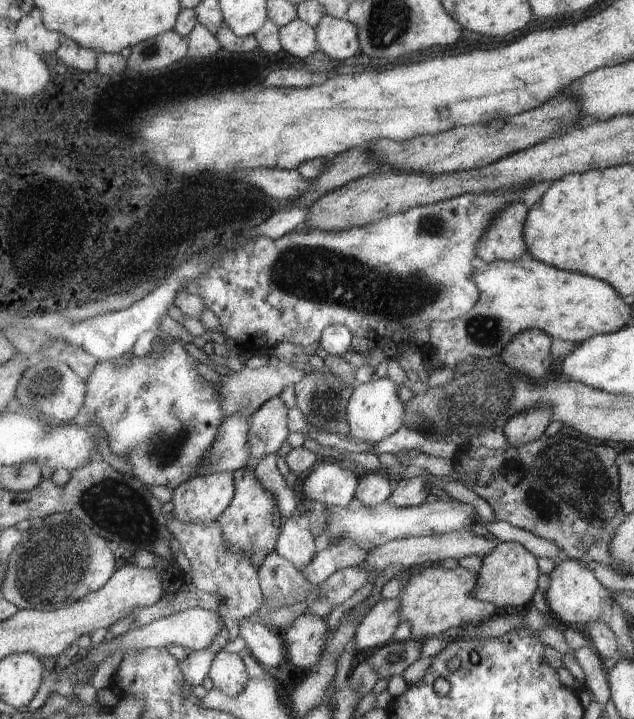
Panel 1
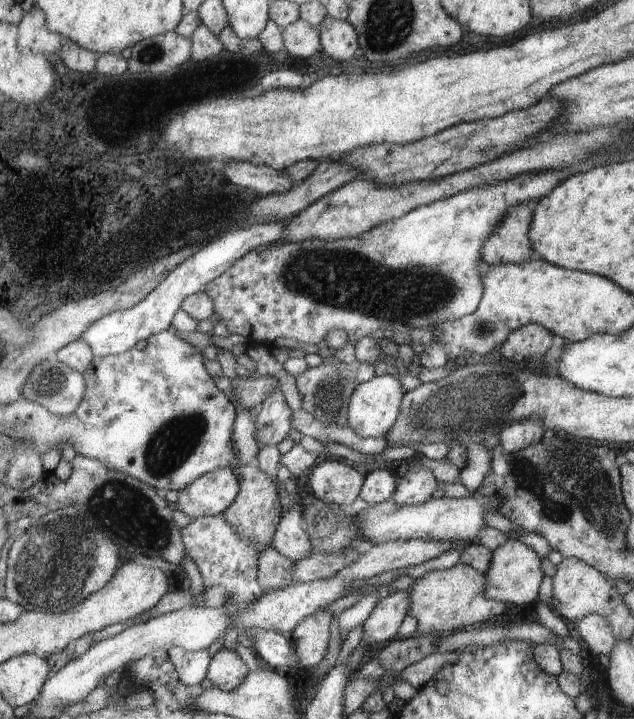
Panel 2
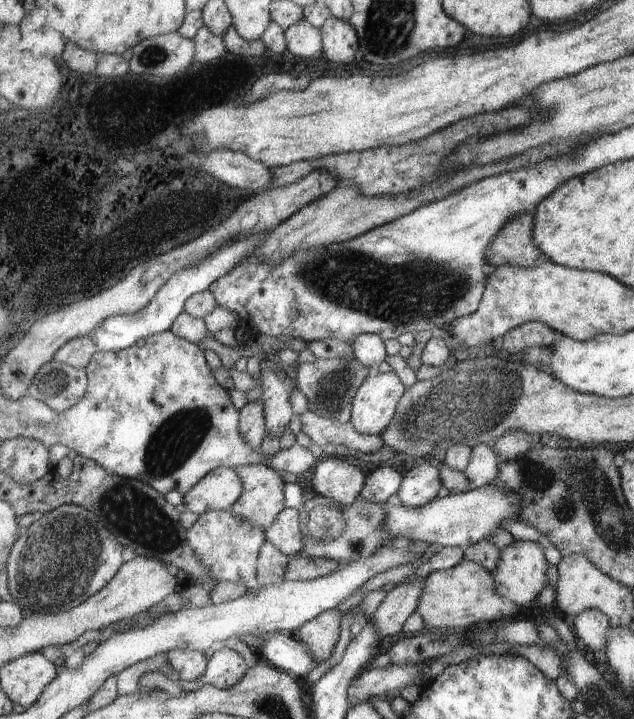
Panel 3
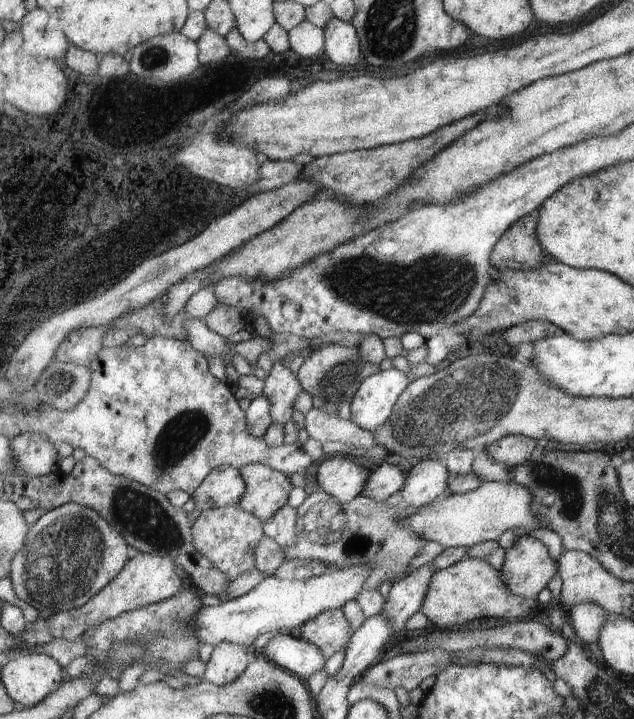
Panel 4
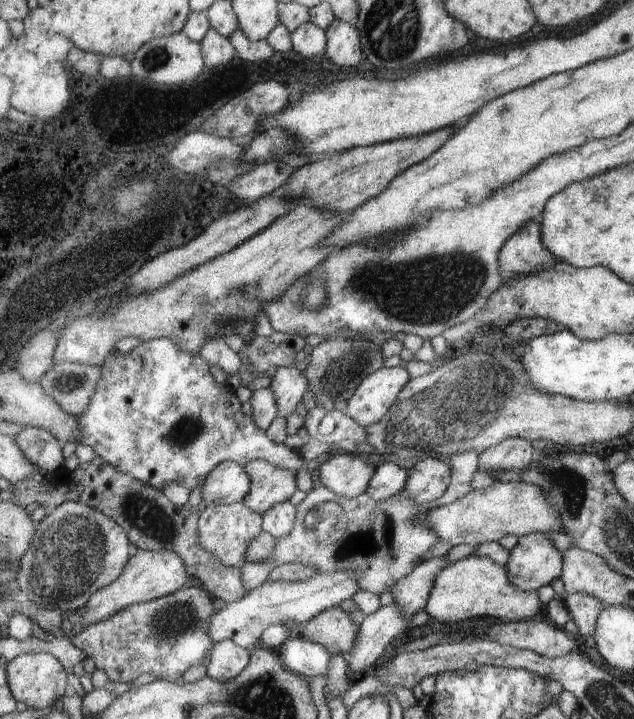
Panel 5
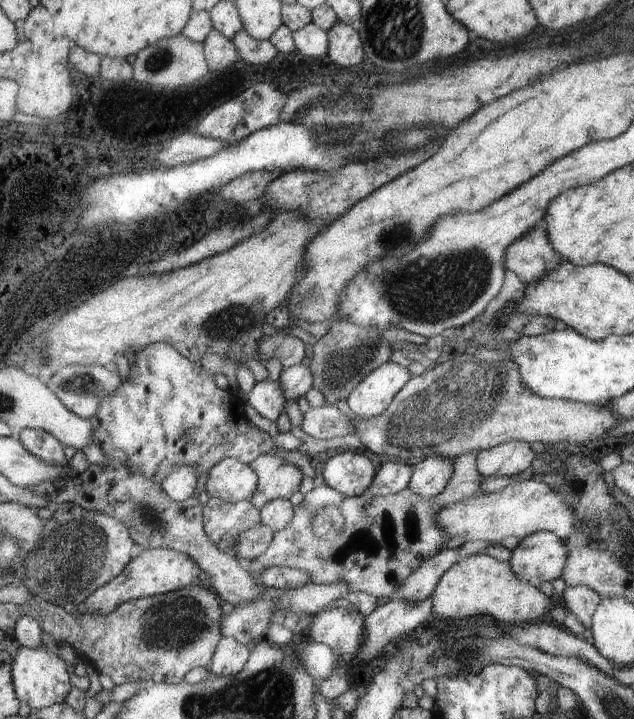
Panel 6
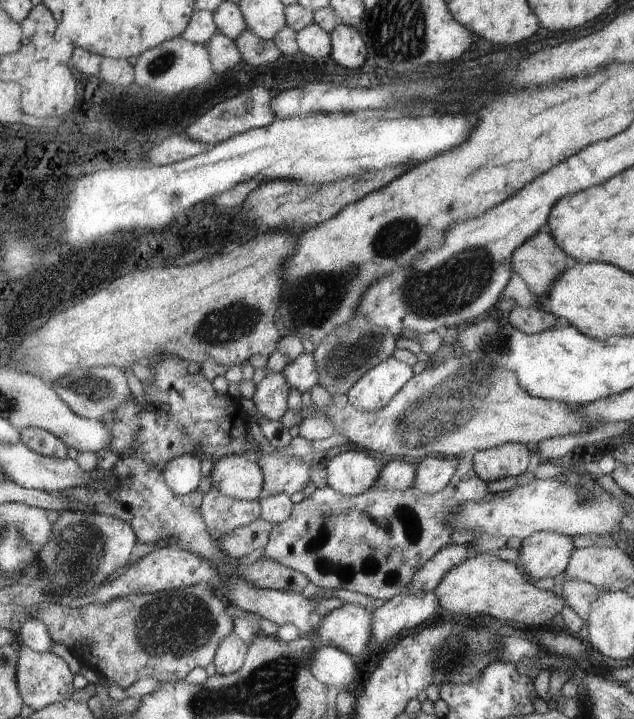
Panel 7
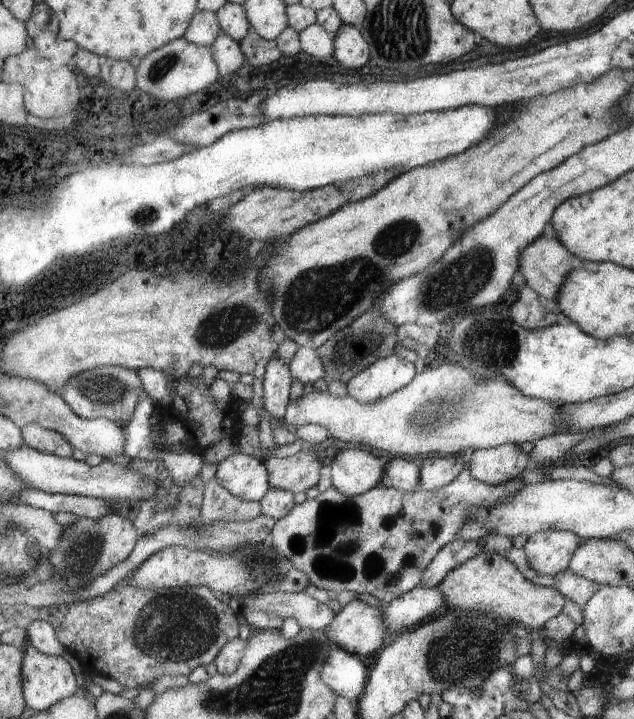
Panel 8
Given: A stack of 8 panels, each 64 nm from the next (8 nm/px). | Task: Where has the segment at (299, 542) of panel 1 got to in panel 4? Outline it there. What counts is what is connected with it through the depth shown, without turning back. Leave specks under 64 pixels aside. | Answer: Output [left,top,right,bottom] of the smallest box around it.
[263,505,298,546]

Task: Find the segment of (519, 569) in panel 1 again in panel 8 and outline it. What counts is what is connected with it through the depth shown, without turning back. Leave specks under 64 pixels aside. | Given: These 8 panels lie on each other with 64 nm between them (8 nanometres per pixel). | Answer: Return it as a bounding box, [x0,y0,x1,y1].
[524,530,580,577]

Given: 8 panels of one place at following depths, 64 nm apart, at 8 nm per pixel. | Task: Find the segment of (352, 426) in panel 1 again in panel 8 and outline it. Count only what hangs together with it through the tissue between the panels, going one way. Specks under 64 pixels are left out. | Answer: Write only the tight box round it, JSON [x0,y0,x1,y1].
[346,352,415,404]

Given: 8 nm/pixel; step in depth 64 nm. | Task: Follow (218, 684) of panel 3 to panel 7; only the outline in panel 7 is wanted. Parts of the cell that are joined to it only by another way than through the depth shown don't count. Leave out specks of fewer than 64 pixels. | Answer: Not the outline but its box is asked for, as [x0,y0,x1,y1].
[213,633,249,675]

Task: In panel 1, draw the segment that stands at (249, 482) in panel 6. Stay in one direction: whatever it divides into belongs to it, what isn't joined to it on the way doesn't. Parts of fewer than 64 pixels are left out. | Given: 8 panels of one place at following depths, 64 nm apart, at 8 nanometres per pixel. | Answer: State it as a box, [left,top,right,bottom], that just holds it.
[173,473,234,525]

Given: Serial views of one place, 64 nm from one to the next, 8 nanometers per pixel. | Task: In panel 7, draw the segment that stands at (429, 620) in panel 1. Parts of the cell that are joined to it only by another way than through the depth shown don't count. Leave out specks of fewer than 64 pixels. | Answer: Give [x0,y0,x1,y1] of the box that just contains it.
[433,553,566,628]

